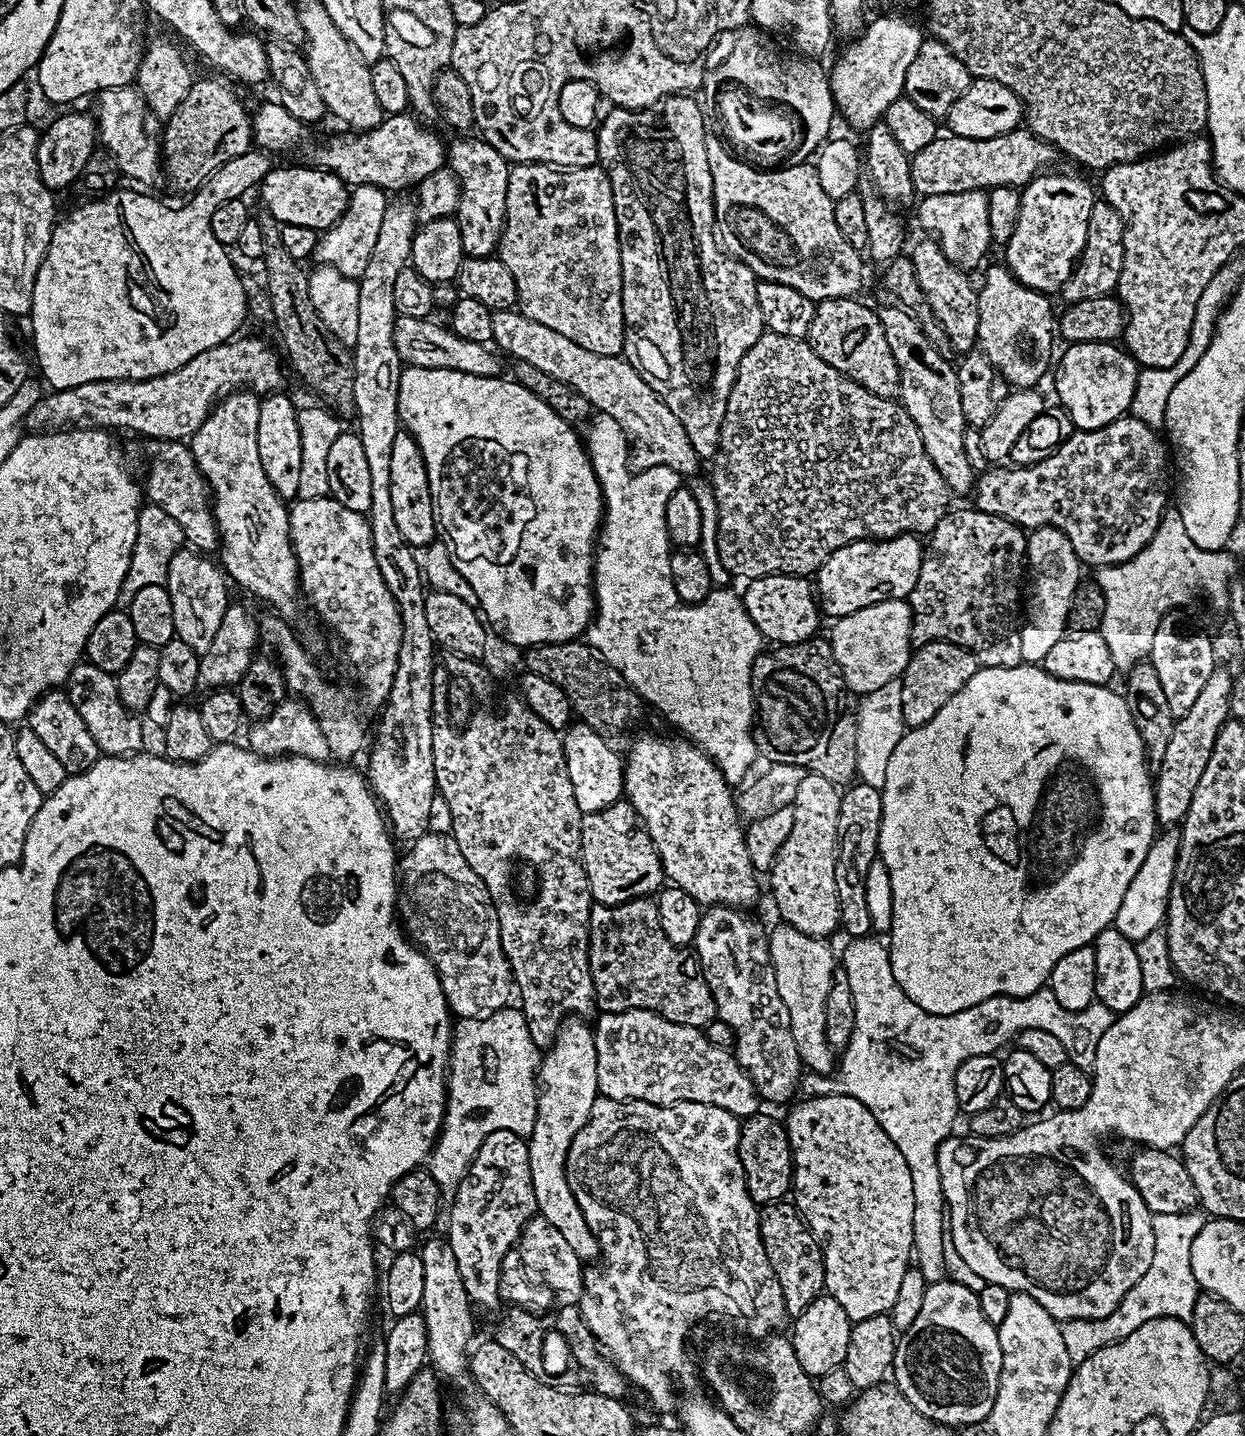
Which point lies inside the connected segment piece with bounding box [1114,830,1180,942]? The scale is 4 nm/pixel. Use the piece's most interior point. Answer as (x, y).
(1144, 909)

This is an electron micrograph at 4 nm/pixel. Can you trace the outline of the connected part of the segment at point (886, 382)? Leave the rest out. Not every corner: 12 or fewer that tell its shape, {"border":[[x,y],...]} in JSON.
{"border":[[856,298],[819,301],[806,339],[883,400],[898,366],[879,315]]}

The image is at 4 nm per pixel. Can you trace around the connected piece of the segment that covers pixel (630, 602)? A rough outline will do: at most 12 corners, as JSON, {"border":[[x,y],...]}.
{"border":[[596,414],[604,497],[586,643],[719,766],[758,760],[762,637],[737,593],[684,604],[680,473],[632,476]]}

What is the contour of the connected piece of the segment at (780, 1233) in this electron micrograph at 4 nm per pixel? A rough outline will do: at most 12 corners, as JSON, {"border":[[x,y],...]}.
{"border":[[792,1202],[760,1233],[788,1315],[825,1291],[820,1243]]}

